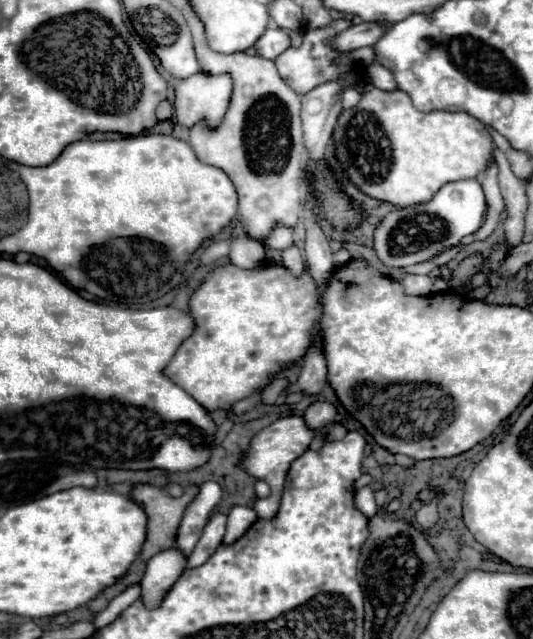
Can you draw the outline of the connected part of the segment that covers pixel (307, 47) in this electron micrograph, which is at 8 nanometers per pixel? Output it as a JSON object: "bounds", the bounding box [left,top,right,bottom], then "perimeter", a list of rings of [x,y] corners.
{"bounds":[274,19,358,93],"perimeter":[[[336,19],[336,21],[332,21],[328,27],[324,27],[324,29],[306,31],[304,41],[302,41],[300,47],[296,47],[296,49],[290,47],[290,49],[286,49],[284,53],[280,53],[280,55],[274,59],[280,77],[282,77],[296,93],[308,93],[310,89],[314,89],[316,85],[320,85],[320,83],[324,83],[324,81],[340,79],[340,77],[344,77],[344,75],[348,75],[348,73],[358,71],[356,65],[350,65],[350,63],[348,63],[348,65],[342,65],[342,67],[332,65],[332,57],[336,57],[338,51],[334,51],[334,49],[328,45],[328,41],[330,41],[332,35],[336,35],[336,33],[340,33],[340,31],[344,31],[344,29],[348,29],[350,25],[352,25],[352,23],[346,21],[346,19]]]}

